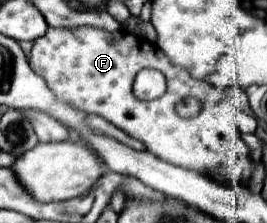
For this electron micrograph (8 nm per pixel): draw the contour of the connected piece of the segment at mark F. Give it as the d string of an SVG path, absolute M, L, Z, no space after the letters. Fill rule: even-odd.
M87 25L75 29L49 27L43 37L35 39L29 63L57 97L77 105L77 109L85 113L105 117L127 135L143 141L153 155L199 173L207 171L209 177L227 179L233 185L249 183L249 147L243 143L237 125L229 121L229 115L235 115L237 109L233 111L233 105L221 89L193 79L183 67L173 65L157 45L147 45L143 37L135 37L127 31L109 33ZM145 67L159 69L167 77L167 91L157 101L139 101L131 91L135 75ZM185 97L197 97L201 101L199 115L183 119L175 113L175 103Z

